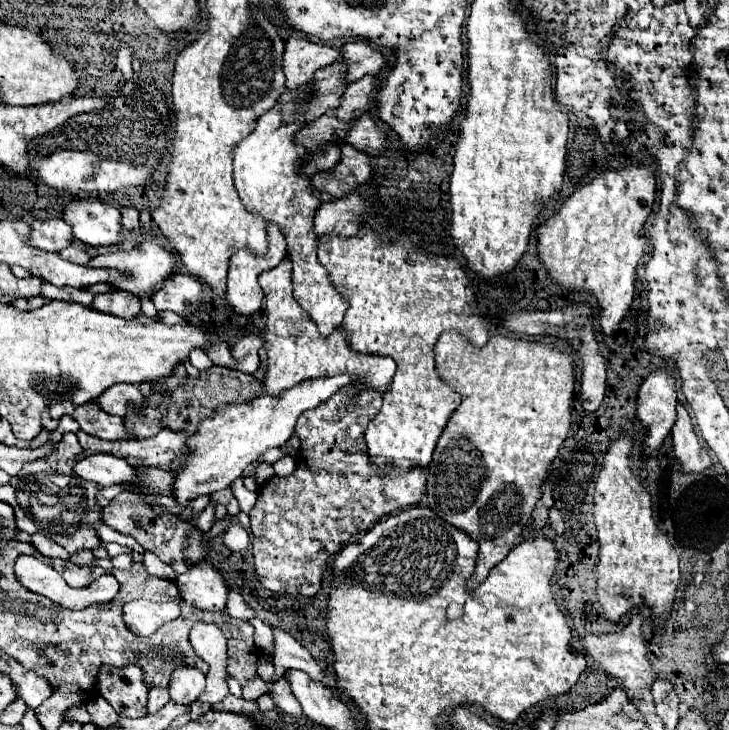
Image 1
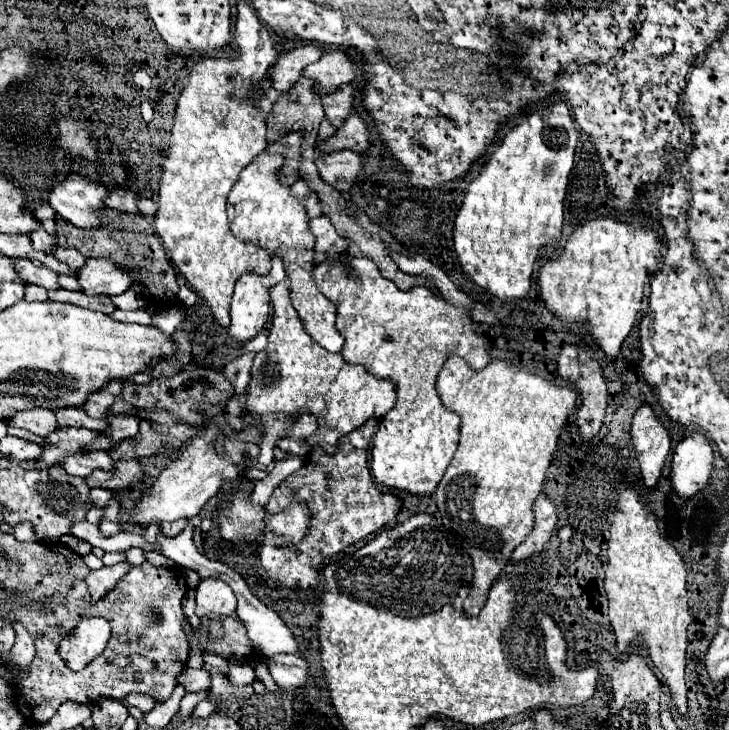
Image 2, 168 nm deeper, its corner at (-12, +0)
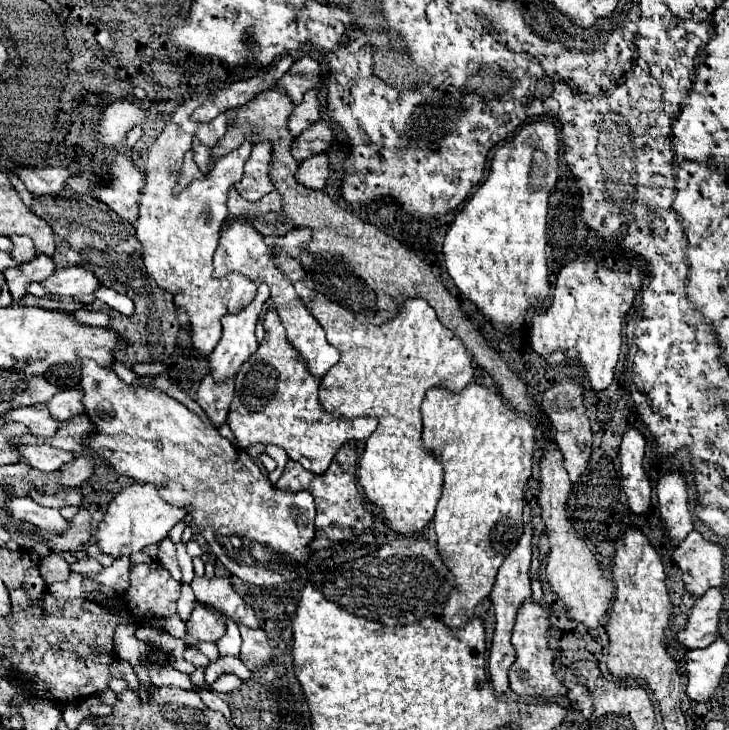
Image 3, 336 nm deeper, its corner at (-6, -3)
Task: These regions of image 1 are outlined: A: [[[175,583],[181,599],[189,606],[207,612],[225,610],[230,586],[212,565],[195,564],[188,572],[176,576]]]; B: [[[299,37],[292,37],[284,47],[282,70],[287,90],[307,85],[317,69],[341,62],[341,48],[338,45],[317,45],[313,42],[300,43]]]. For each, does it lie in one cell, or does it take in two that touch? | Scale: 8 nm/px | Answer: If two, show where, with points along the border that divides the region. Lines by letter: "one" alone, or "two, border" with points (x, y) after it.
A: one
B: one

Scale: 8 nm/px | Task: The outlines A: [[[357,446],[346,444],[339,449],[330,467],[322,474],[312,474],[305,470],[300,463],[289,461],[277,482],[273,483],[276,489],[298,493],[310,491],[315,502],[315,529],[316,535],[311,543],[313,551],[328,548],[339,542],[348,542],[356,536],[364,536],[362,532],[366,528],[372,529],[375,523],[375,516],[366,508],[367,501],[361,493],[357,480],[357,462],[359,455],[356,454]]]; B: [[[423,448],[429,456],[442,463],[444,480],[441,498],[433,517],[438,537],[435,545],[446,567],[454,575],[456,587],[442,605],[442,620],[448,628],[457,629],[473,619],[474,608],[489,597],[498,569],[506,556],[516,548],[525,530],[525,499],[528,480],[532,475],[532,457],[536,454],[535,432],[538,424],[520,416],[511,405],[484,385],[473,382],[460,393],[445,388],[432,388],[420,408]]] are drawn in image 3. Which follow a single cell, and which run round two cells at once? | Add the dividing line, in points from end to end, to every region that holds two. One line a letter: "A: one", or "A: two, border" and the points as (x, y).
A: one
B: one

